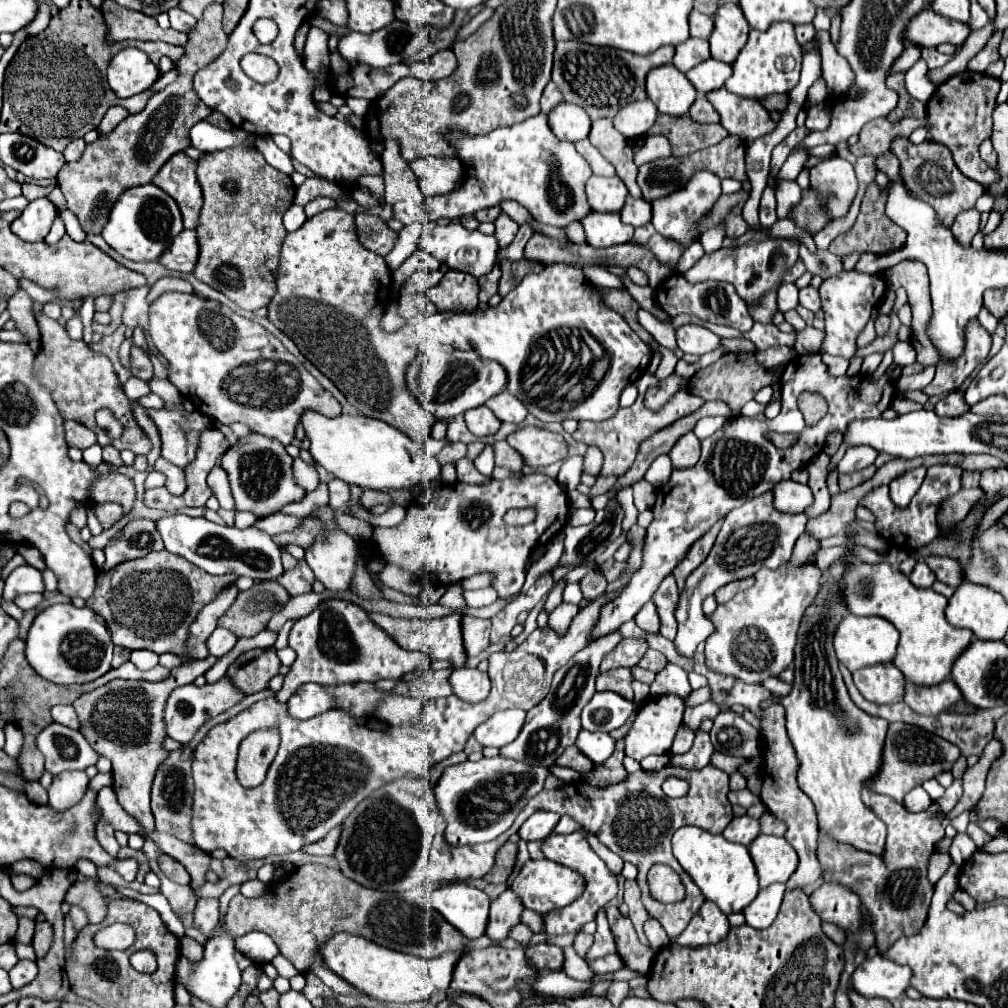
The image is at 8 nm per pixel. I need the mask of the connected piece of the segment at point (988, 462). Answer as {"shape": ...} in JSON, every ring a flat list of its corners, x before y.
{"shape":[[965,455,965,459,959,463,963,469,973,471,985,471,985,469,1005,469,1005,463,1001,459,995,459,991,455]]}

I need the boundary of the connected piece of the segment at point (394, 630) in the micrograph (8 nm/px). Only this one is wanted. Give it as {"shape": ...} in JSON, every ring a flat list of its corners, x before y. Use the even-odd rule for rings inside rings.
{"shape":[[371,613,369,619,377,627,387,631,387,635,391,635,391,639,395,639,395,643,399,643,399,647,403,647,407,651,421,651,429,659,447,659,447,661,453,663,453,669,465,667,467,655,465,655,465,649,463,649,461,615,449,615,449,617,441,617,441,619,423,621,423,619,393,619,393,617,387,617,387,615]]}

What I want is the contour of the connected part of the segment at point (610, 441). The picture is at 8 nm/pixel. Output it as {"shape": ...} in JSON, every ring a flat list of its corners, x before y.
{"shape":[[645,373,643,377,639,377,635,381,637,389,639,389,639,397,637,401,627,407,627,409,619,409,611,419,607,421,601,421,599,425,595,421,581,421,577,431,573,433,573,439,575,441,581,441,581,443,587,443,587,445,597,445,603,455,605,455,605,463,603,463,603,471,601,475,623,475,631,463,635,461,635,455,637,455,637,447,641,441,645,441,649,435,653,435,655,431,659,429,665,429,667,425,675,423,677,419,685,417,685,415,691,415,693,411,697,411,701,405,703,405,703,399,691,395,687,389,681,389,677,391,667,405,663,405,659,411,649,411,643,407,643,397,645,397,645,391,651,387,651,375]]}

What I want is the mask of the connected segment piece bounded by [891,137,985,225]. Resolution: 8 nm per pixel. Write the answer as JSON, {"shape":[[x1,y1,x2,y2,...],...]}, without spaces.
{"shape":[[895,137,891,143,891,151,899,157,901,161,901,173,903,173,903,181,907,185,907,189,911,191,911,195,923,199,925,203,929,203,931,207,935,207,937,217,945,223,951,225,953,219,957,217,957,213,975,207,975,201,985,193,985,189,967,179,951,161,951,151,947,147,943,147,941,143,935,143,931,139,915,145,911,143,907,137]]}

